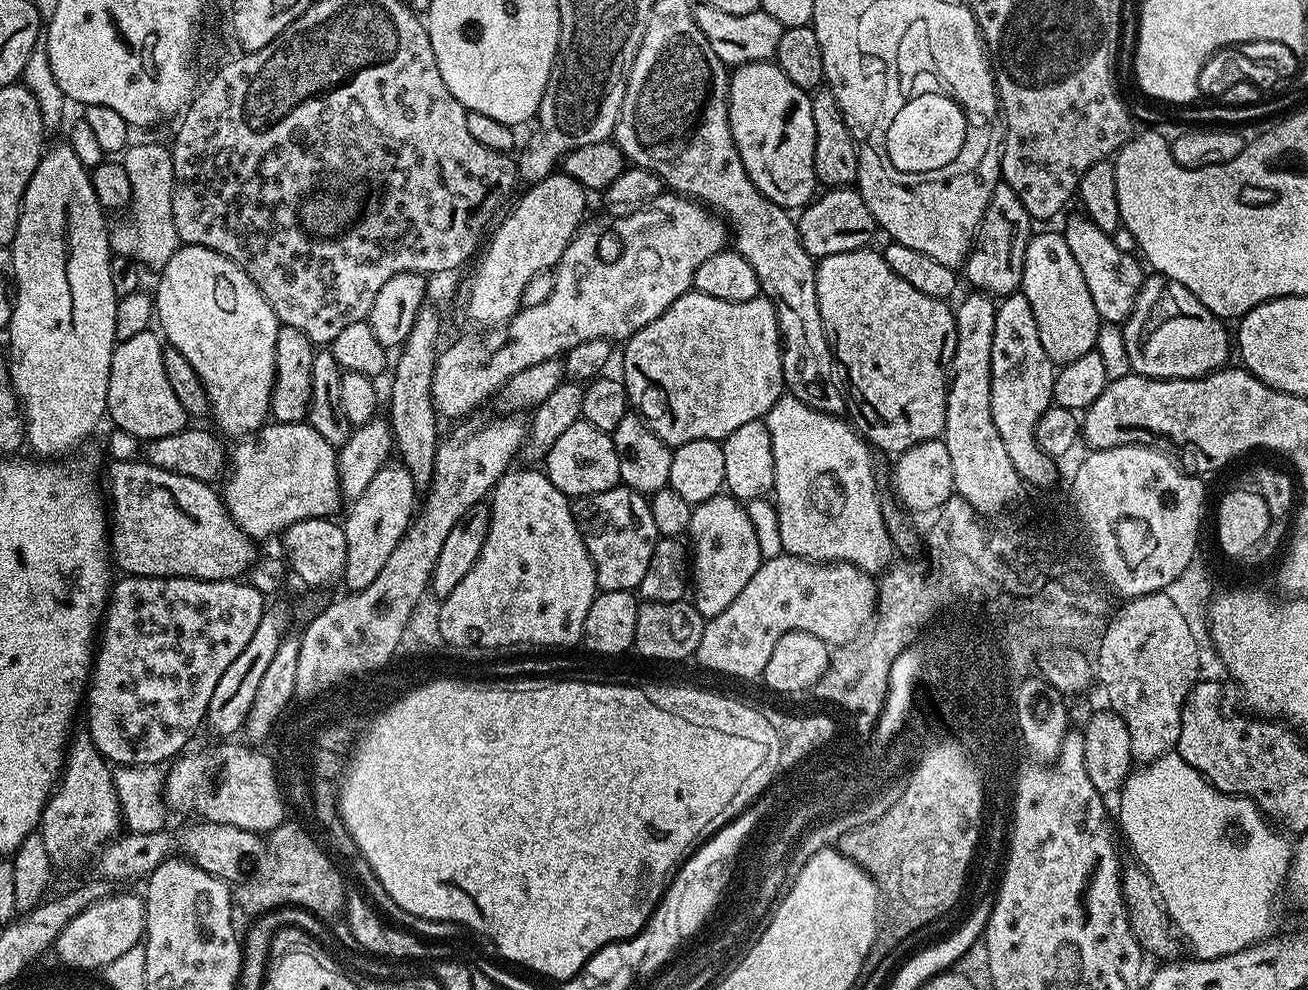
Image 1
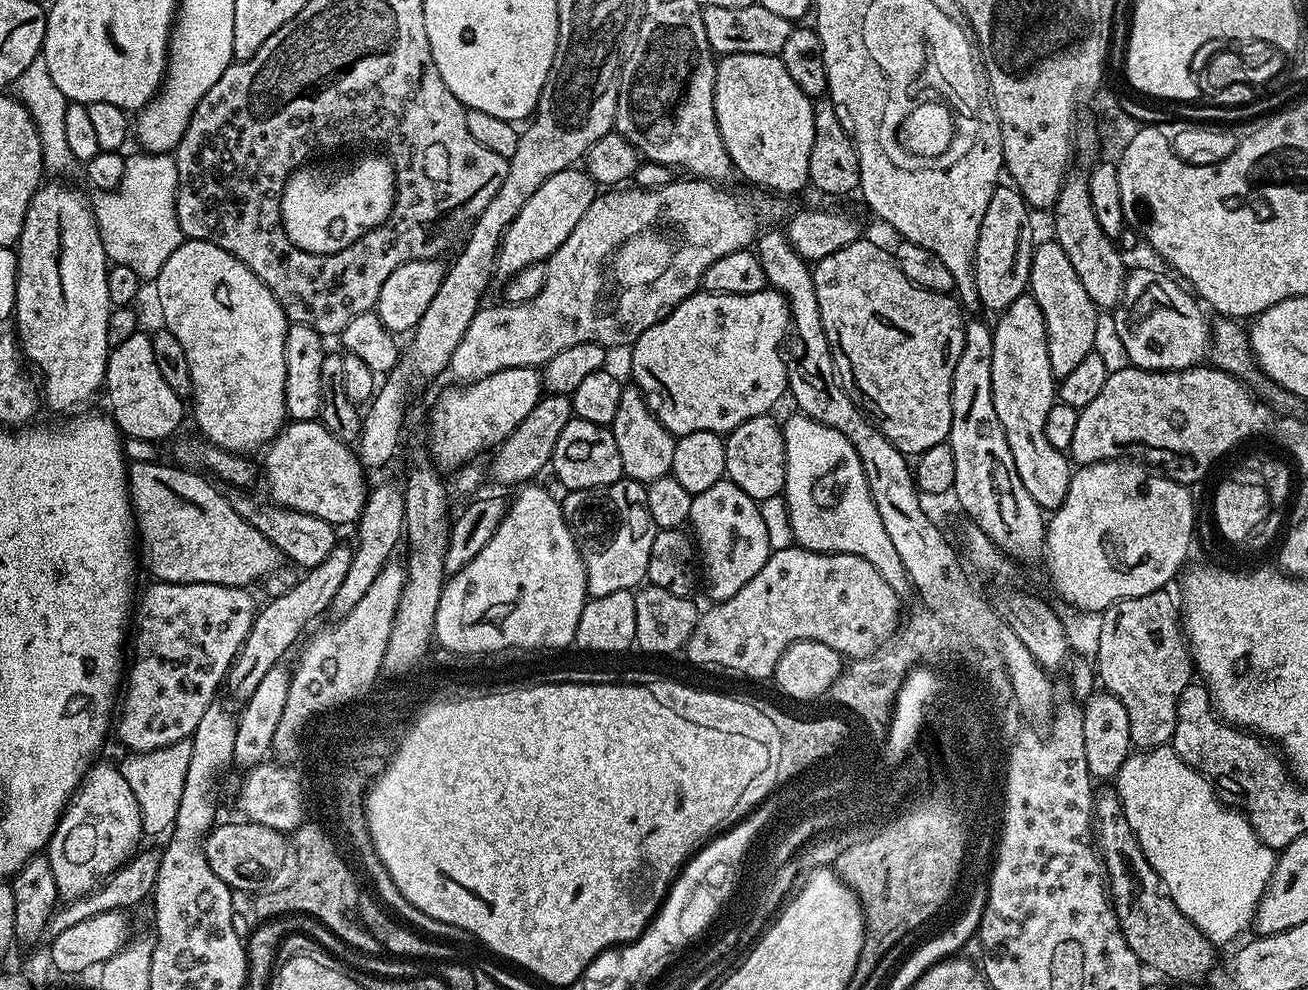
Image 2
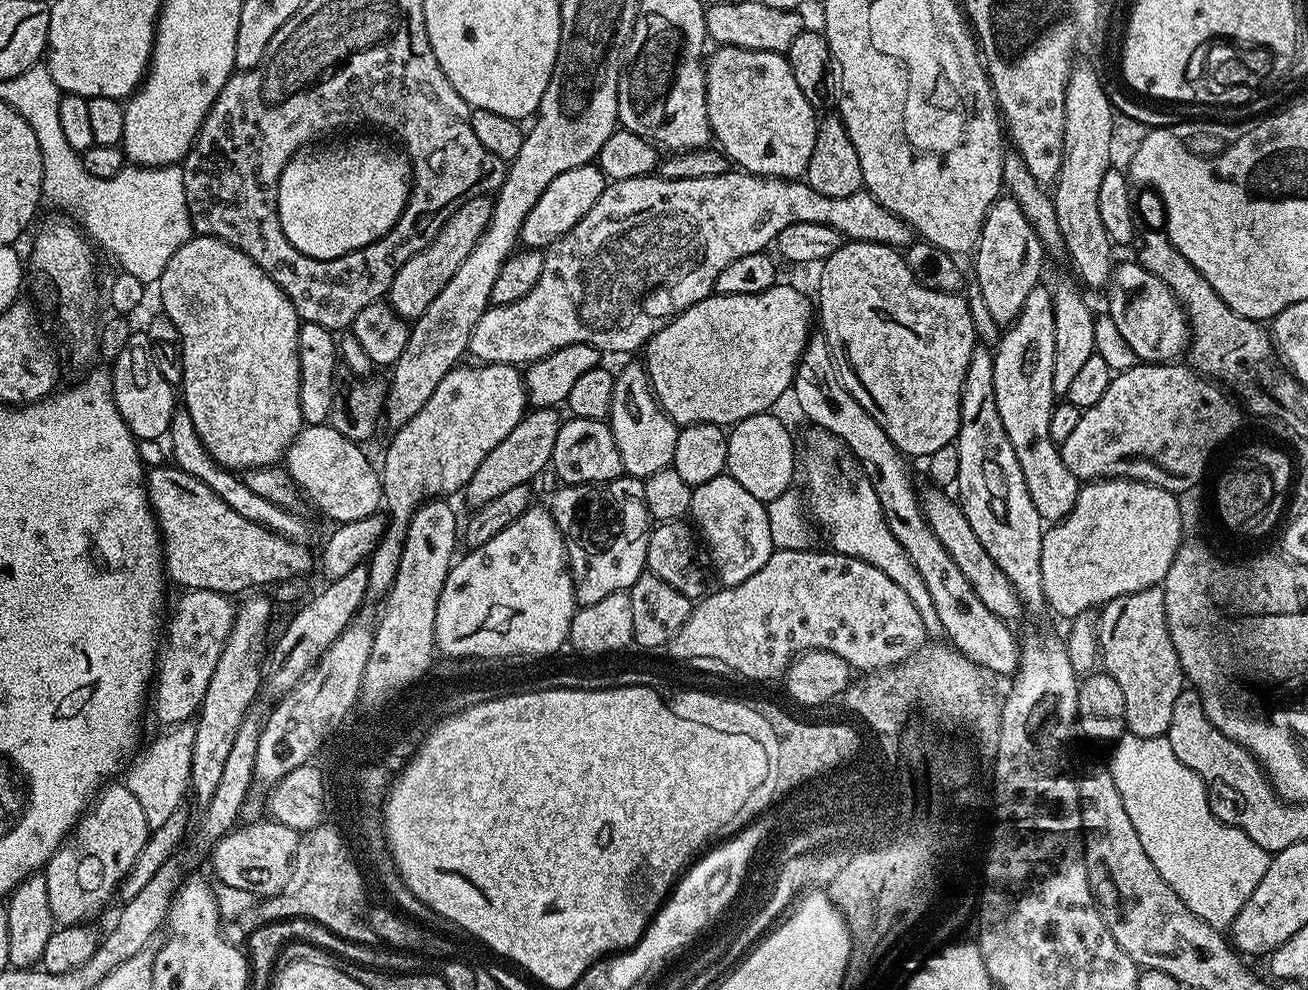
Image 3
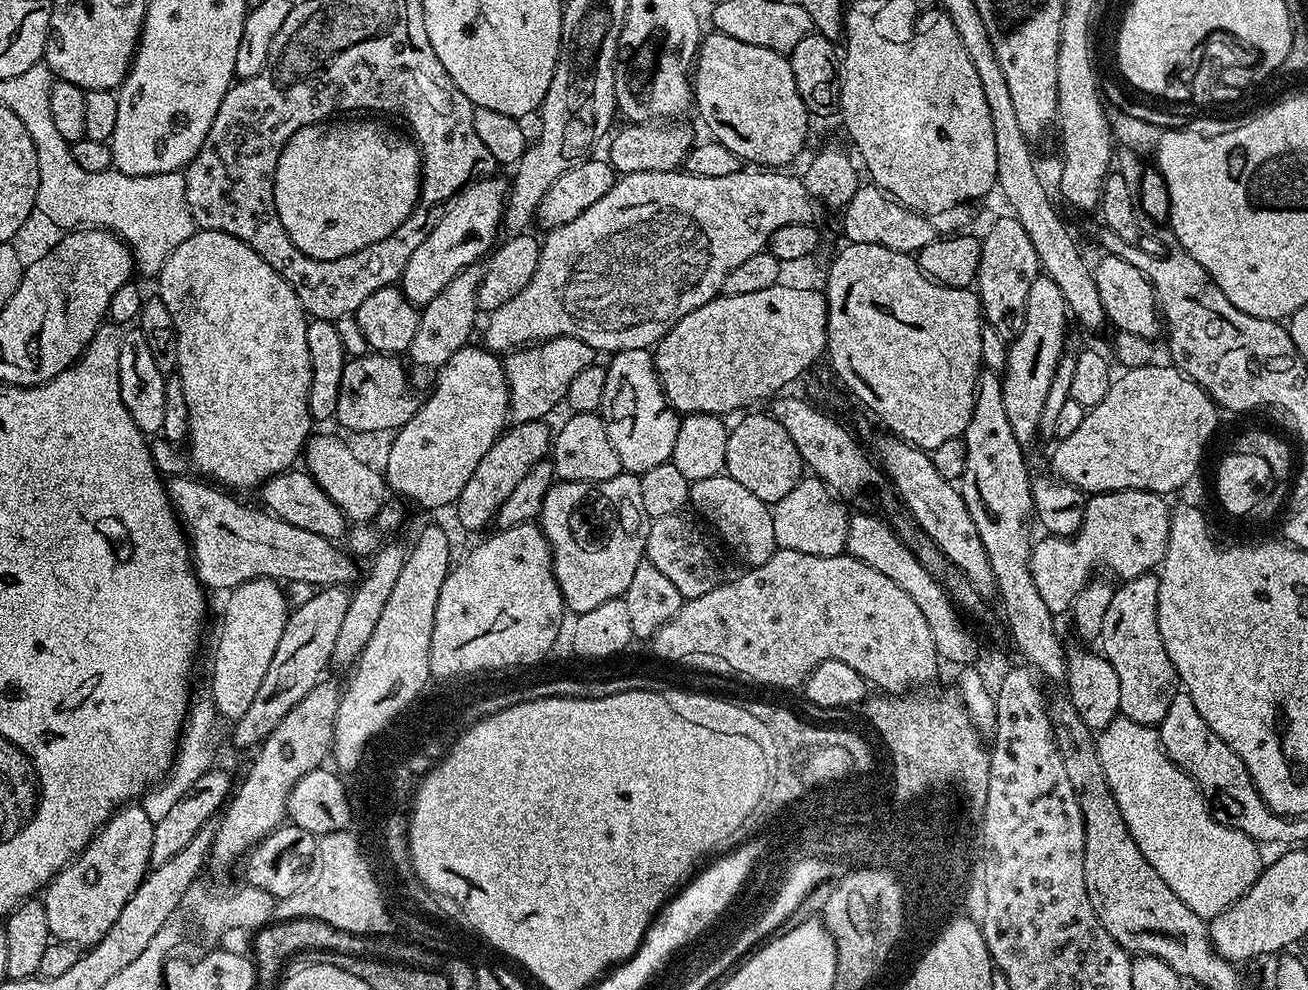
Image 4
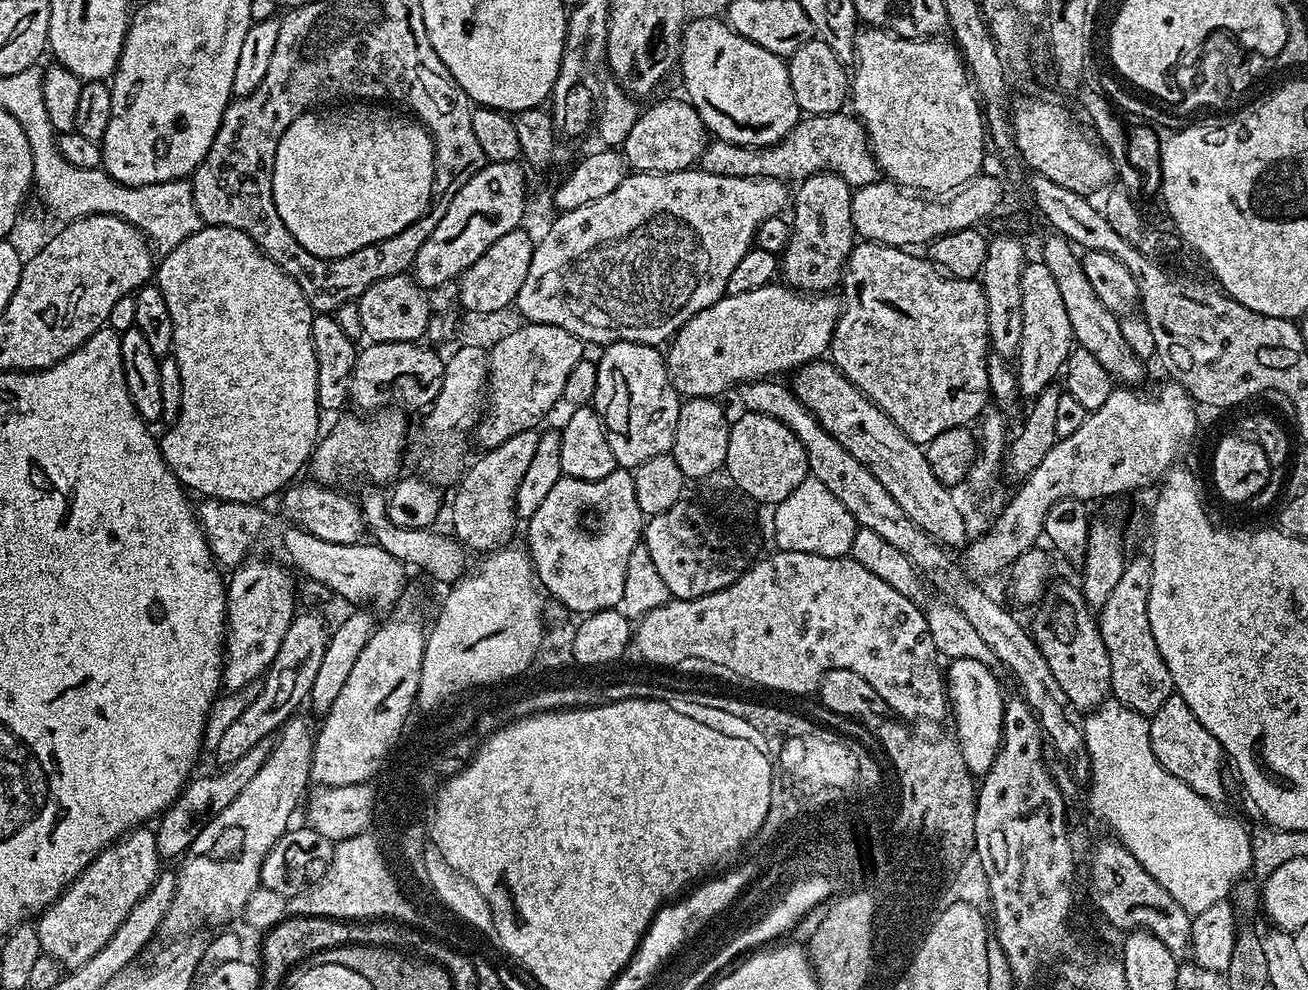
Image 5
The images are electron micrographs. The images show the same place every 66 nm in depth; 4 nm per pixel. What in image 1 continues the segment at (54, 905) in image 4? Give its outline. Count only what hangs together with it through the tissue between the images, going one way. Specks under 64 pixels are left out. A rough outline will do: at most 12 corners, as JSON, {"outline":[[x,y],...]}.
{"outline":[[69,739],[38,831],[53,865],[91,861],[121,828],[113,769]]}

